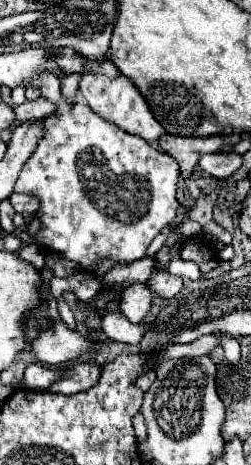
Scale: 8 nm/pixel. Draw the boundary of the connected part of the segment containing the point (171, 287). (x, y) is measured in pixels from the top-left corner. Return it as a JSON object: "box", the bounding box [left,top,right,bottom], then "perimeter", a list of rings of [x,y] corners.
{"box":[147,264,183,298],"perimeter":[[[155,264],[153,272],[151,272],[151,278],[147,280],[147,286],[159,294],[161,298],[175,298],[181,290],[183,290],[183,278],[179,276],[171,276],[161,264]]]}

